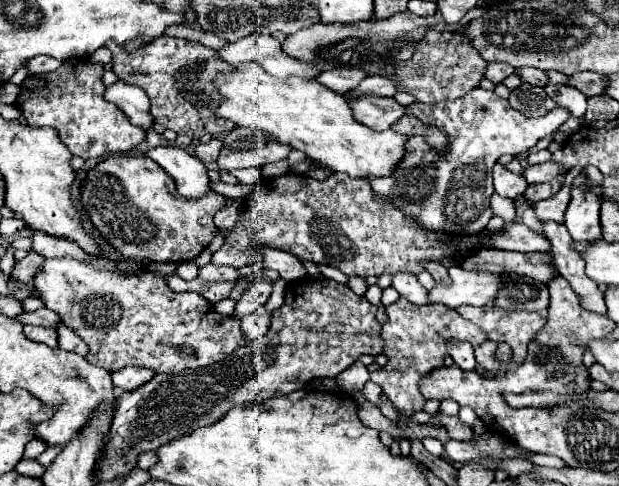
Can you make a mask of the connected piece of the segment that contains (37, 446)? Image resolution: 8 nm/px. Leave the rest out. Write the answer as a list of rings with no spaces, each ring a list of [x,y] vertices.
[[[32,439],[32,441],[26,445],[24,457],[28,457],[28,459],[36,459],[44,449],[46,449],[46,443],[44,443],[42,439]]]

